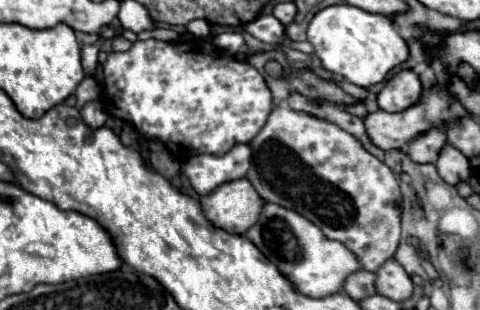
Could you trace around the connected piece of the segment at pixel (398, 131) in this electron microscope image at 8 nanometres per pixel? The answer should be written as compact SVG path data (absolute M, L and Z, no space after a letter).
M439 82L437 88L431 88L431 90L423 92L423 98L419 100L419 106L411 106L411 110L403 110L399 114L377 110L373 114L367 114L367 118L363 120L365 132L371 138L371 142L375 146L383 148L383 150L403 148L403 144L407 144L411 138L415 138L415 134L419 134L419 130L427 130L427 126L443 126L443 124L447 124L451 120L449 106L453 102L455 102L455 98L447 94L447 82Z

